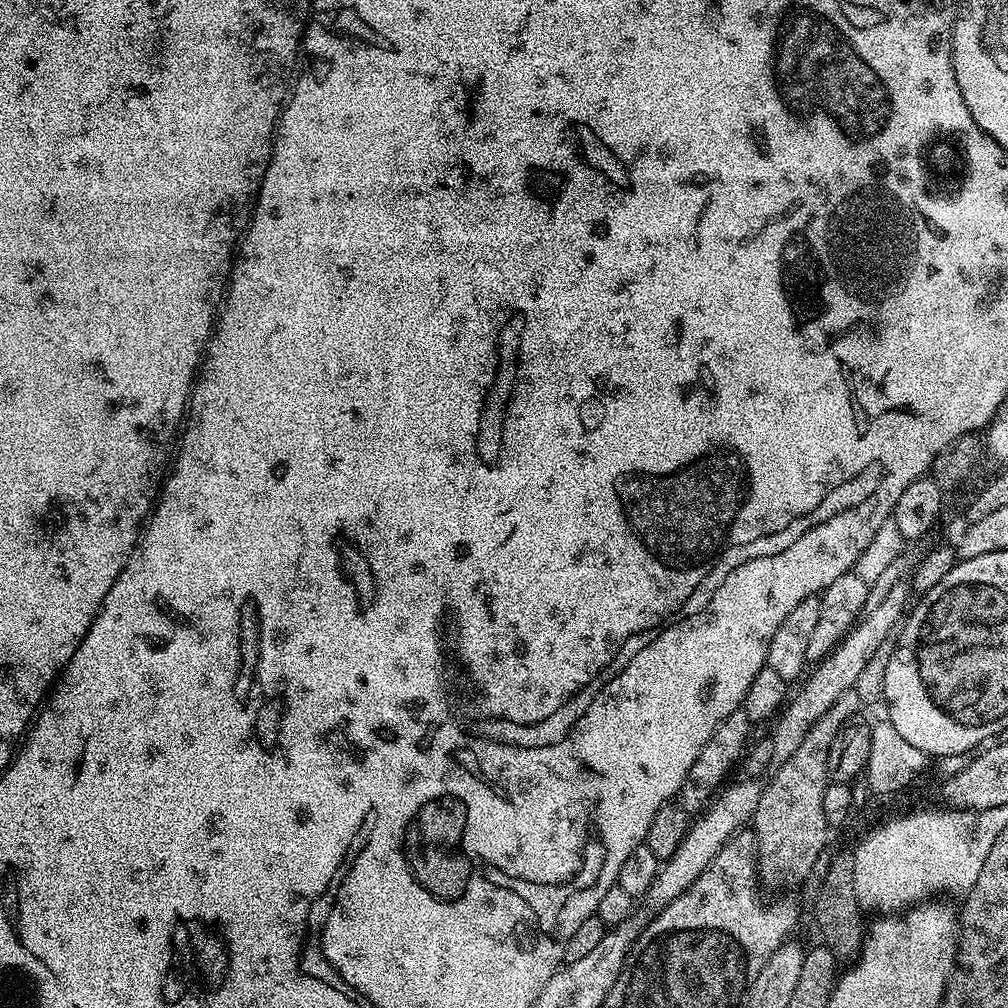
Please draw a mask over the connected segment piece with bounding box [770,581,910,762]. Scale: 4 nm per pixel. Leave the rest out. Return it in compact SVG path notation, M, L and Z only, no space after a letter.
M905 581L894 586L886 594L884 601L881 601L881 605L867 609L856 625L849 629L844 640L828 656L815 665L816 670L807 675L800 693L797 696L795 693L791 697L787 706L779 713L778 719L775 721L775 724L777 723L776 733L771 733L770 736L774 742L774 761L779 762L790 758L790 754L794 754L794 750L798 750L798 746L802 744L802 738L806 736L810 726L814 726L814 722L818 718L822 718L822 714L826 714L826 710L830 710L830 706L842 694L855 689L856 679L862 674L863 667L866 666L868 659L871 659L871 655L878 650L879 646L882 646L882 642L893 635L893 632L901 623L908 608L908 605L906 606L908 596L910 597L910 588Z

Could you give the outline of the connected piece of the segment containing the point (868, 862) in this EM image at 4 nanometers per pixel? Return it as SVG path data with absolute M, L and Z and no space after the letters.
M944 806L928 808L925 812L916 808L913 812L904 812L901 816L882 821L873 832L865 834L864 841L852 852L854 890L858 893L861 909L899 914L929 898L963 898L968 895L974 882L978 882L978 874L982 874L982 865L986 862L986 854L990 854L990 848L968 848L968 816L944 816L947 810Z

